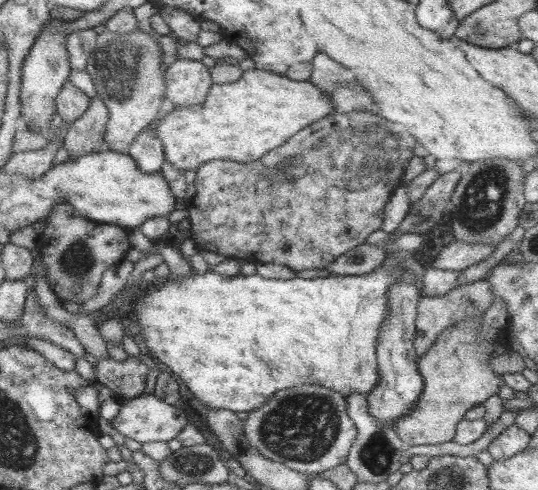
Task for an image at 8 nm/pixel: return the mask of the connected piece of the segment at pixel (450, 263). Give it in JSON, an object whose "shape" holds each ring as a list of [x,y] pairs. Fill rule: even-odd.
{"shape":[[[455,241],[452,245],[444,247],[431,264],[433,268],[461,272],[471,265],[476,265],[480,260],[489,259],[494,250],[494,246],[468,245]]]}

